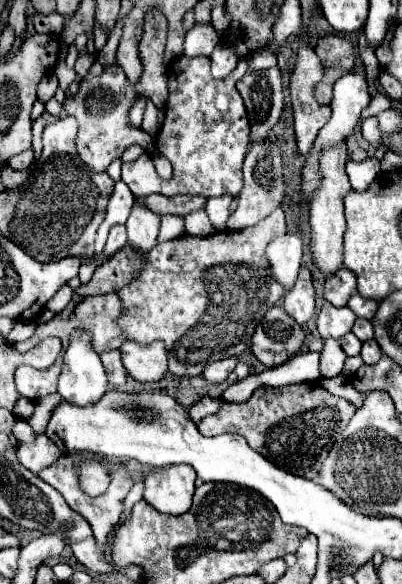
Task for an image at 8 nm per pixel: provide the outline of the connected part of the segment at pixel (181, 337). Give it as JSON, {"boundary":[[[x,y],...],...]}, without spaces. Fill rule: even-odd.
{"boundary":[[[278,207],[270,217],[244,231],[220,231],[202,239],[184,235],[174,241],[158,243],[148,255],[144,255],[144,265],[138,277],[116,291],[122,301],[122,313],[116,317],[116,325],[124,331],[126,339],[138,343],[152,343],[156,339],[162,341],[168,351],[168,371],[178,377],[198,377],[208,363],[238,357],[250,347],[252,333],[270,309],[270,301],[276,305],[284,295],[280,285],[272,281],[264,261],[264,247],[268,241],[284,233],[286,219],[282,207]]]}

